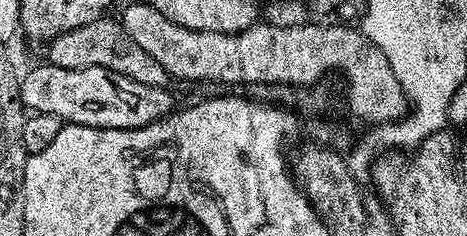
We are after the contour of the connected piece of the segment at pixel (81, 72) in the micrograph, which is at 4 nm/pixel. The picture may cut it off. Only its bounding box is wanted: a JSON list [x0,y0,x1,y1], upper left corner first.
[18,63,172,129]

